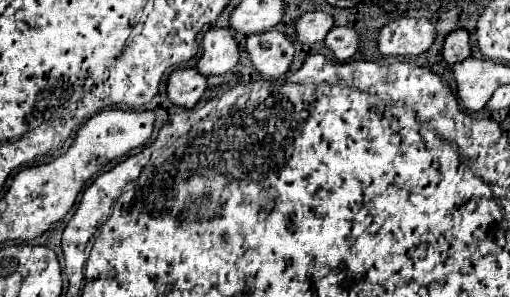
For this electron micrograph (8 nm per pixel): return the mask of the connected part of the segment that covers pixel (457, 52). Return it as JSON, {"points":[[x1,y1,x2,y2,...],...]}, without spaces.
{"points":[[453,30,451,34,445,36,443,48,441,48,441,56,447,64,455,64,465,60,471,54,471,46,469,46,469,34,467,30]]}

